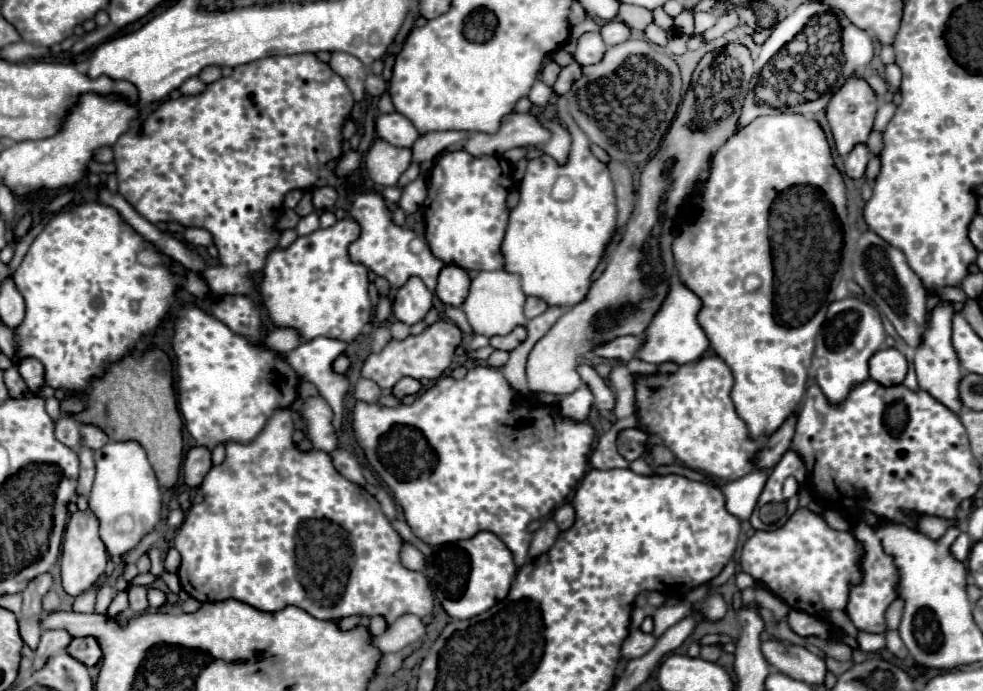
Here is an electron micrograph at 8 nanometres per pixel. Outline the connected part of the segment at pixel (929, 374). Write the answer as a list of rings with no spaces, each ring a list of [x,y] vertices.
[[[938,305],[936,309],[932,309],[932,317],[930,317],[928,329],[924,331],[922,345],[916,349],[914,367],[916,367],[920,389],[930,393],[936,401],[946,405],[950,411],[960,413],[964,405],[960,405],[958,387],[960,387],[960,377],[964,377],[964,373],[958,361],[958,355],[954,351],[954,345],[952,345],[952,313],[954,313],[952,305]]]

